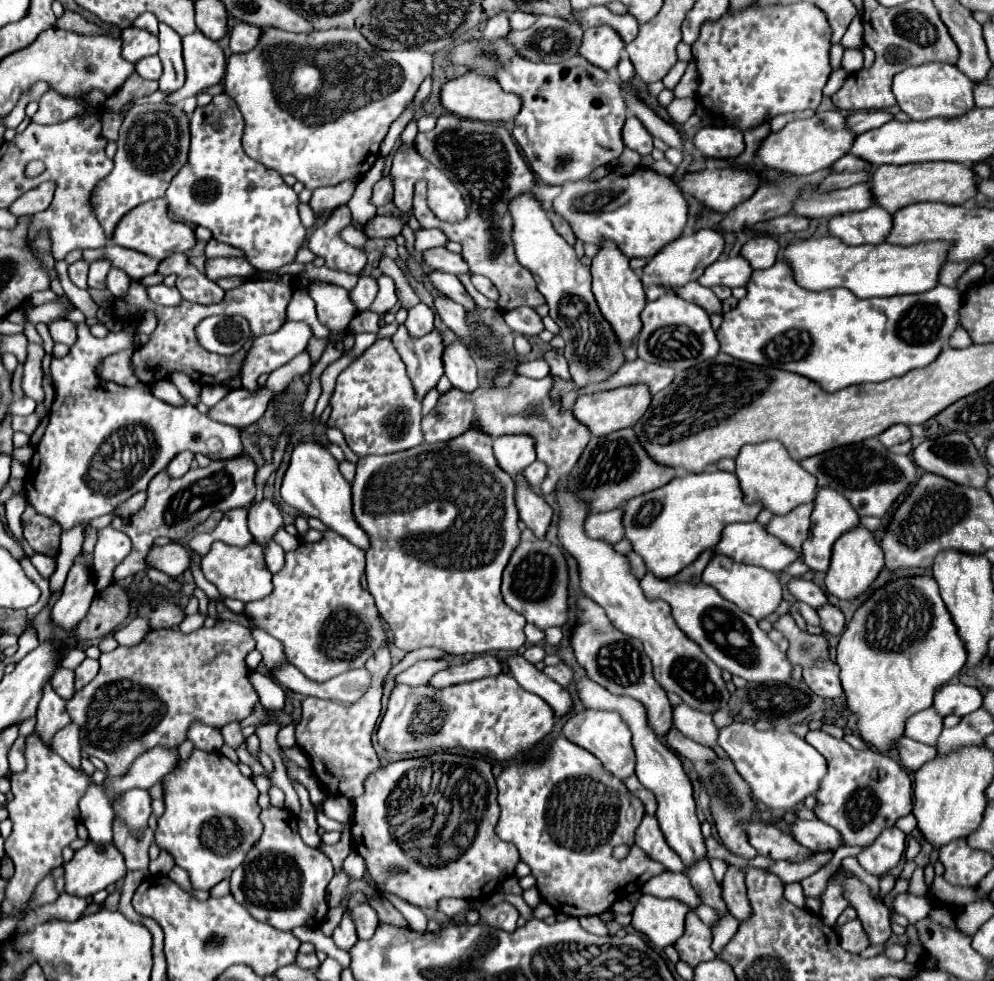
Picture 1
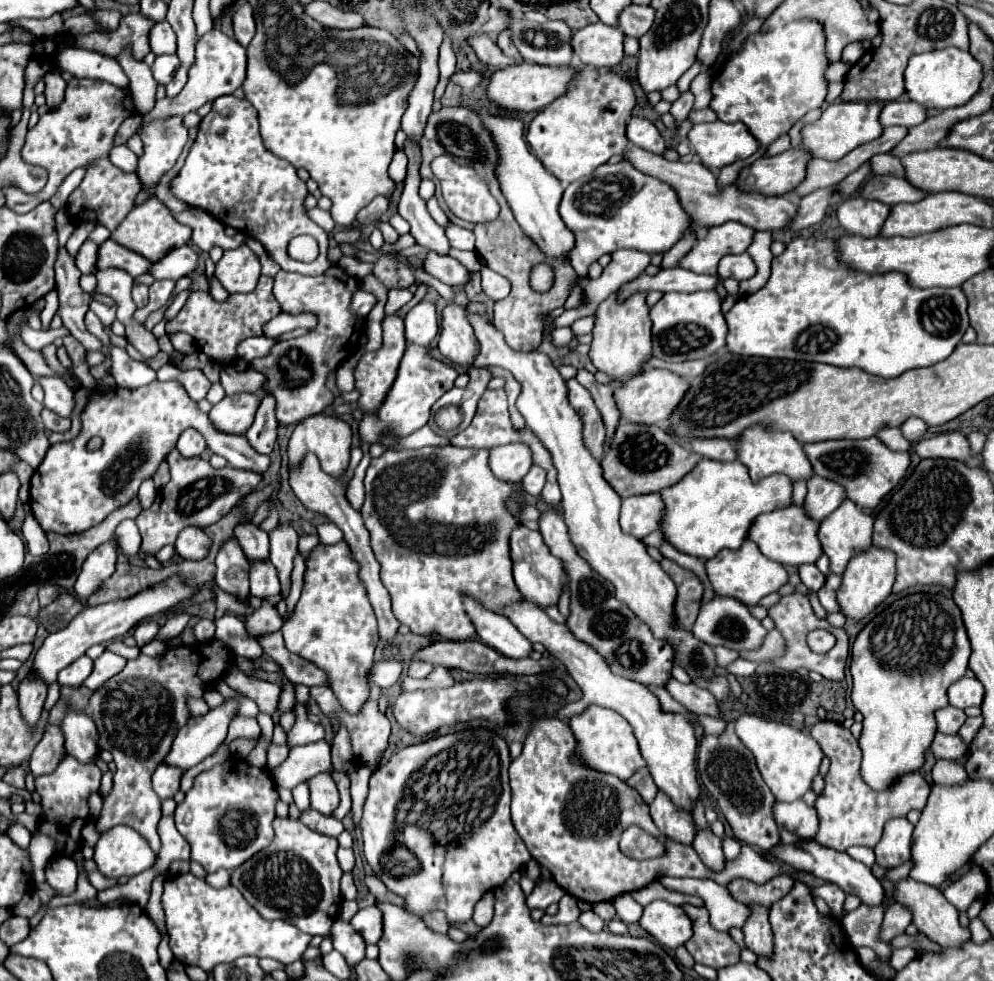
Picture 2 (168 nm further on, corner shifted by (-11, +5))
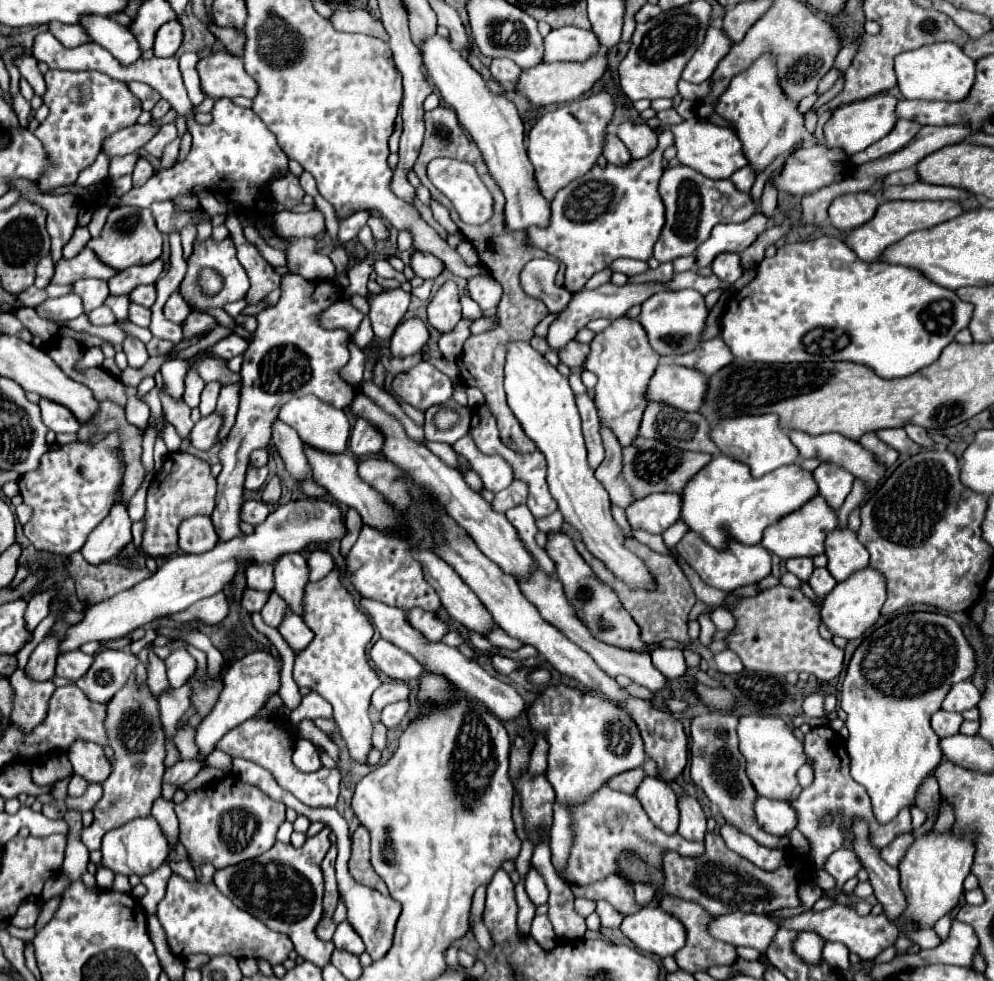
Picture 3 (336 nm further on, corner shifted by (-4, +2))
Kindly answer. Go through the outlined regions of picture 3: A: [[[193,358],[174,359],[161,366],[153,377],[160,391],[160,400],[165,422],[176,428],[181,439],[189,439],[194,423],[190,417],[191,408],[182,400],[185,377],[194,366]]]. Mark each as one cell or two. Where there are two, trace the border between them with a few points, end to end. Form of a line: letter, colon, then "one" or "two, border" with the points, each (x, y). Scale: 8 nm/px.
A: two, border (159, 371), (162, 378), (162, 388), (170, 396), (181, 399)

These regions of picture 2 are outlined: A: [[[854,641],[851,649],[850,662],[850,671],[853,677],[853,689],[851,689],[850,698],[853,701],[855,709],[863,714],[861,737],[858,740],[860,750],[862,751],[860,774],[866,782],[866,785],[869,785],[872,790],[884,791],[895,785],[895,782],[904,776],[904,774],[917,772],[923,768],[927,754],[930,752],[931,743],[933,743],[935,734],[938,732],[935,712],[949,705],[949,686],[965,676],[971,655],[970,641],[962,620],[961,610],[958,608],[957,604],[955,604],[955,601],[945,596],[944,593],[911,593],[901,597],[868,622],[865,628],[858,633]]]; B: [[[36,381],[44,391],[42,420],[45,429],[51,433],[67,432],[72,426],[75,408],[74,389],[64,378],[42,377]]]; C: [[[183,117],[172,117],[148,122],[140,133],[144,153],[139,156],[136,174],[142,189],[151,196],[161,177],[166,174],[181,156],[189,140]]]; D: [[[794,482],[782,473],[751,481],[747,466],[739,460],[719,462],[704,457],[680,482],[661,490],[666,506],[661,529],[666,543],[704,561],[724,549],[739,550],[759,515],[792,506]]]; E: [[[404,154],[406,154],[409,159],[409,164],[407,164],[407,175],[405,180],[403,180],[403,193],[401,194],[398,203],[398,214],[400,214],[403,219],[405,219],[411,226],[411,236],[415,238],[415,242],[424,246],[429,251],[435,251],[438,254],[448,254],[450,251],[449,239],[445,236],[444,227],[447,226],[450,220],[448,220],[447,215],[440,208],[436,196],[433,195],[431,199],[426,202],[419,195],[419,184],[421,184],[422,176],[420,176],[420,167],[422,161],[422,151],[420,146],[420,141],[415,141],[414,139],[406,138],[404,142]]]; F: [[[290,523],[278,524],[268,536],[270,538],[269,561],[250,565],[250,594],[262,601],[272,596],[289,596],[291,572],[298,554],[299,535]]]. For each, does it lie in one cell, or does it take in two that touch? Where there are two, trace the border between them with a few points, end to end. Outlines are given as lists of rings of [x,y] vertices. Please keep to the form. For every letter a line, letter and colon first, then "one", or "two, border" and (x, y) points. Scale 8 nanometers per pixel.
A: one
B: two, border (44, 409), (47, 408), (58, 415), (71, 419)
C: one
D: one
E: two, border (426, 202), (425, 206), (428, 213), (443, 227)
F: two, border (270, 560), (270, 563), (276, 569), (280, 594)

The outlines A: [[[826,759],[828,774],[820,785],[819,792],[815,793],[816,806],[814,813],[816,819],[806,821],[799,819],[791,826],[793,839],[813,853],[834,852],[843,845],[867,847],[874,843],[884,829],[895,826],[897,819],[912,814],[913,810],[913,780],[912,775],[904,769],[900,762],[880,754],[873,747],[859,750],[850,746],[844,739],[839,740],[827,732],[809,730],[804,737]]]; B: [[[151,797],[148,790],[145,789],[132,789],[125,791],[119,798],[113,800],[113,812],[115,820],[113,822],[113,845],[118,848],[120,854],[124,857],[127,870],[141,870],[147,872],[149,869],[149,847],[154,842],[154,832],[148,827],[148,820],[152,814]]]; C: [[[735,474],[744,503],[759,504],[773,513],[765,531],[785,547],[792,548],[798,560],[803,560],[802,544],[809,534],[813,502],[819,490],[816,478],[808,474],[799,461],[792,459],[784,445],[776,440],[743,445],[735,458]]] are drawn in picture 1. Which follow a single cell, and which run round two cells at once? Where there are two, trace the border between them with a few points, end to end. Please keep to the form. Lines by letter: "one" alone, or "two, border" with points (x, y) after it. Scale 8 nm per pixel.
A: two, border (816, 818), (830, 824), (839, 833), (844, 844)
B: two, border (116, 819), (137, 838), (148, 828)
C: two, border (812, 503), (799, 505), (786, 515), (774, 516)

